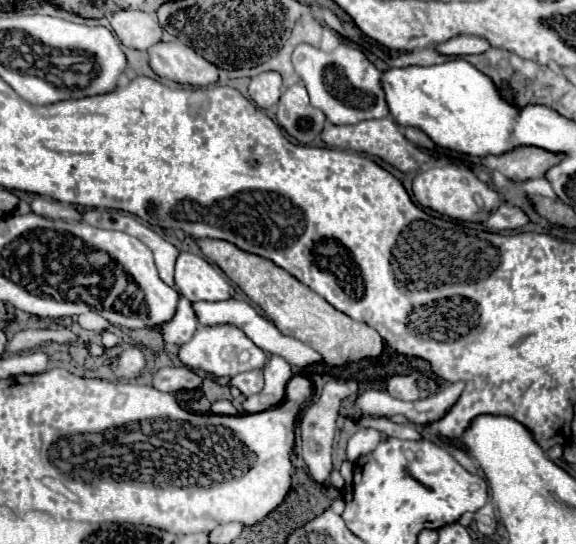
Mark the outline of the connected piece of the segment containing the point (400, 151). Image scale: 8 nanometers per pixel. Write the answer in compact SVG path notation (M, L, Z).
M389 109L386 118L368 118L368 120L362 120L358 124L352 124L352 126L326 124L326 128L322 130L322 140L332 148L362 152L362 154L368 154L368 156L382 158L384 162L398 168L400 172L412 172L412 170L416 170L418 166L422 166L430 160L430 156L426 152L422 152L416 144L412 144L404 138L400 126L390 114Z

